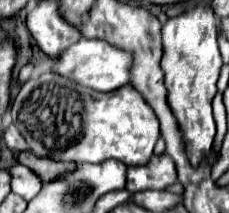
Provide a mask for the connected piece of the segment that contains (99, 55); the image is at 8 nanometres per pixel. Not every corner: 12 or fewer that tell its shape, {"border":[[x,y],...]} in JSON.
{"border":[[82,38],[54,72],[112,92],[130,84],[134,56],[100,38]]}

